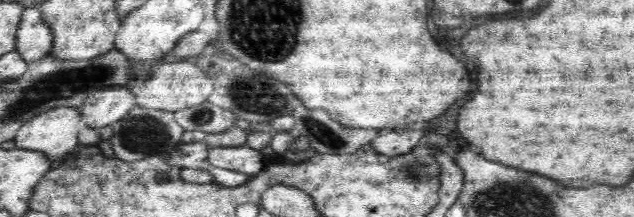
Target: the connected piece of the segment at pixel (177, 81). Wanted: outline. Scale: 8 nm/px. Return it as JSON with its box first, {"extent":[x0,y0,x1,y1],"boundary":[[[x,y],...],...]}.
{"extent":[136,60,215,111],"boundary":[[[175,60],[172,62],[161,62],[155,67],[153,75],[143,85],[143,89],[136,94],[136,105],[145,109],[158,109],[159,111],[181,111],[186,107],[193,107],[208,101],[213,93],[215,84],[211,76],[199,69],[192,60]]]}

